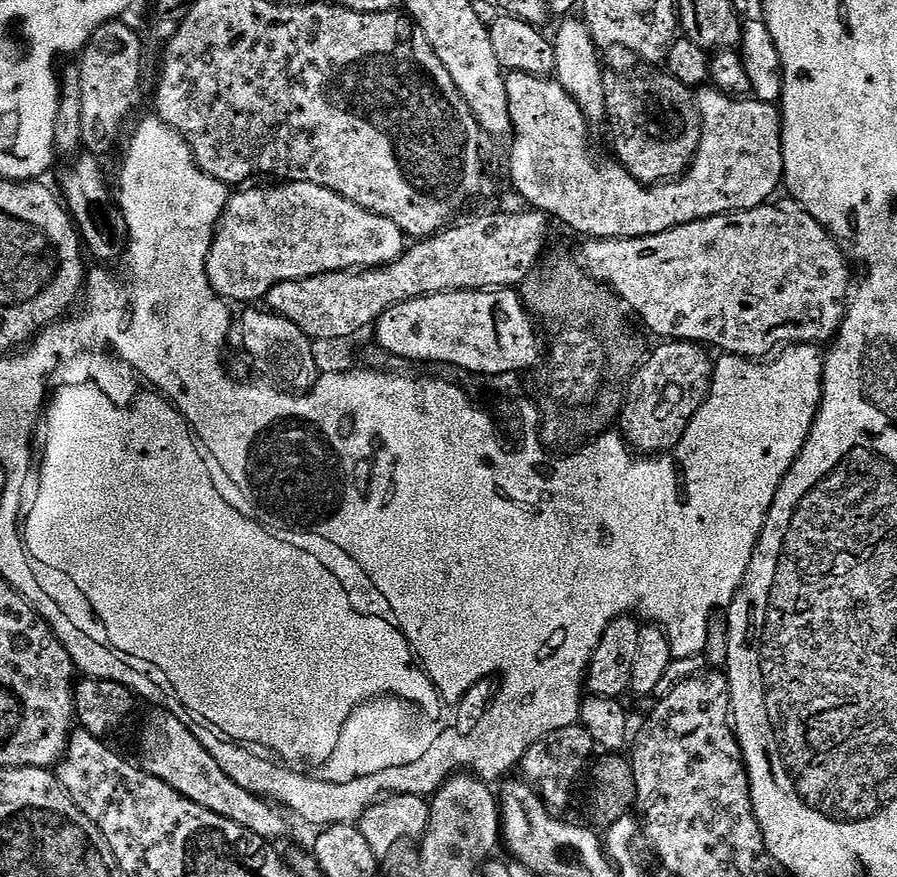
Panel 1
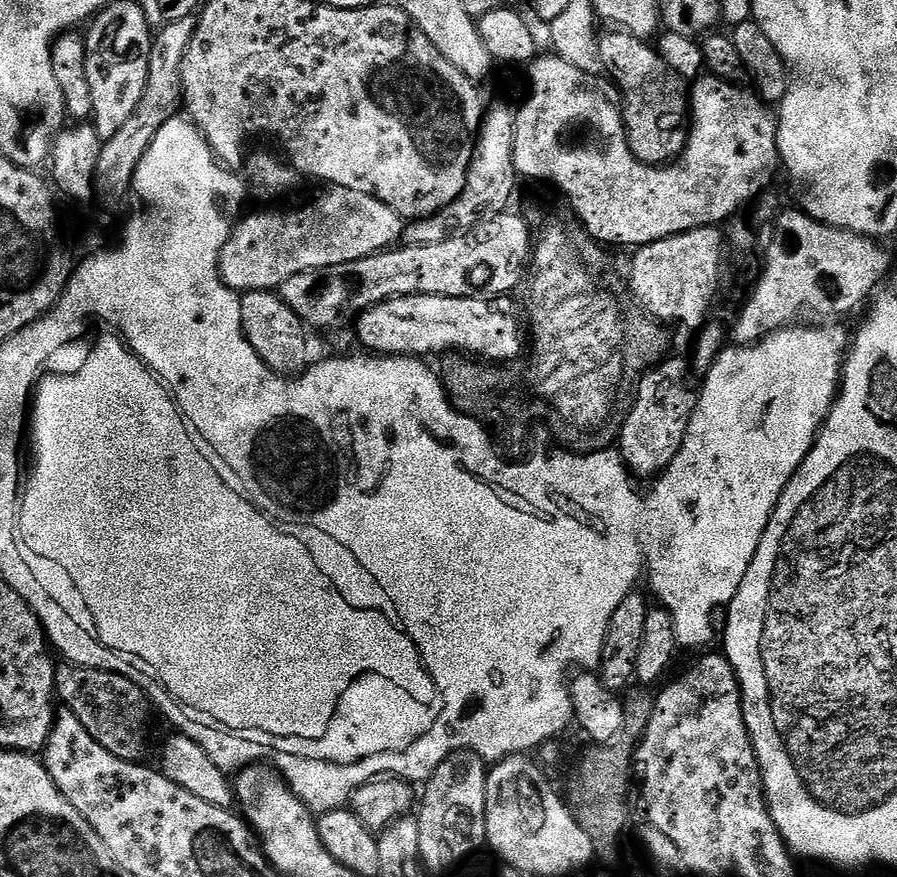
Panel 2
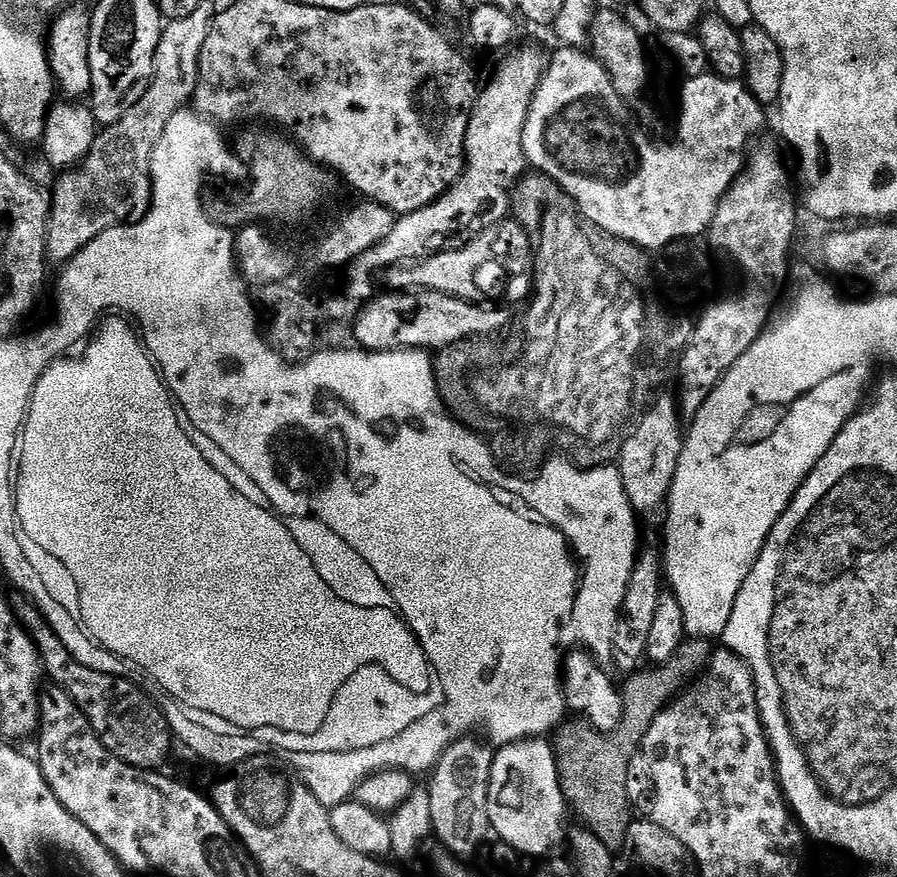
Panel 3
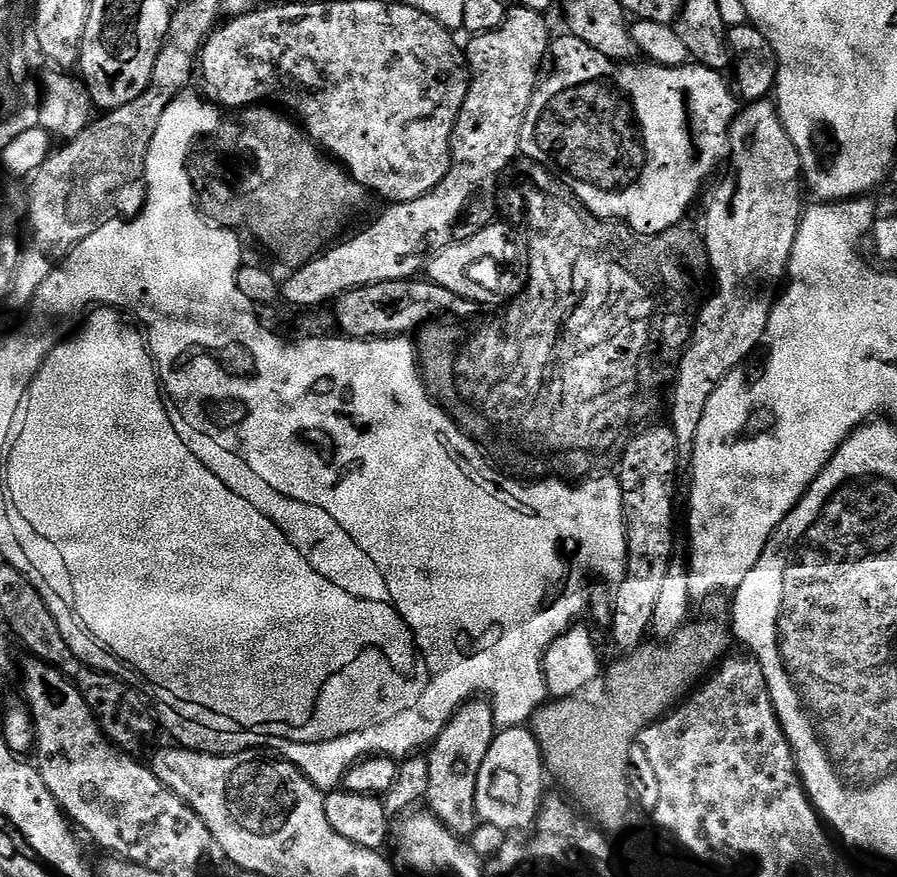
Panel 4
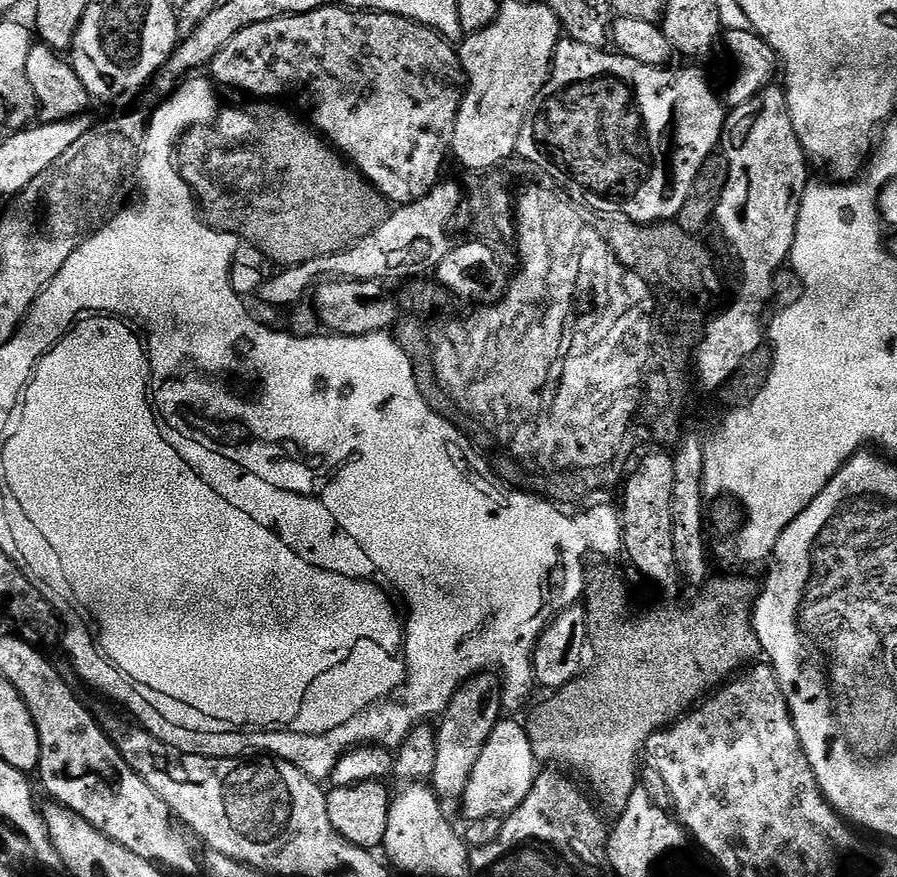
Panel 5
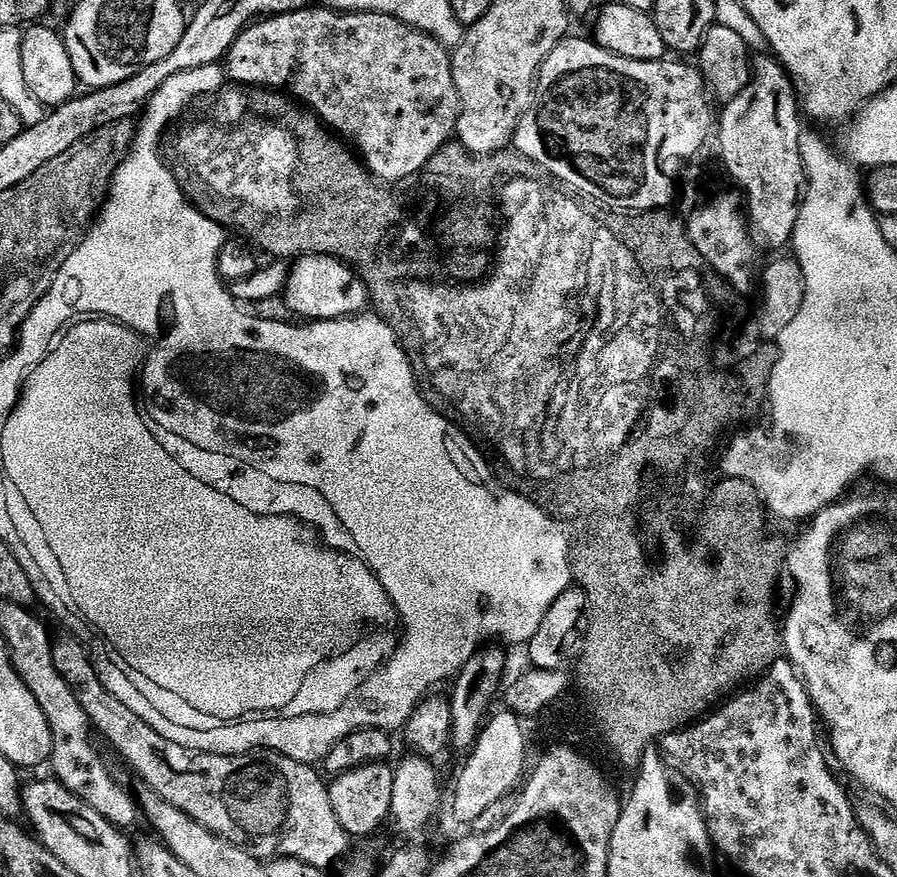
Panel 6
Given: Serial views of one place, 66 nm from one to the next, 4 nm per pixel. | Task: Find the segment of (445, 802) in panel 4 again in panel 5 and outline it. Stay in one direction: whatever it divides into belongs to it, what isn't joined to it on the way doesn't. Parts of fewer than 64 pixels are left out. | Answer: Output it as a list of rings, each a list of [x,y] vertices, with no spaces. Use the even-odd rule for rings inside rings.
[[[495,671],[475,672],[468,680],[460,683],[460,688],[450,698],[444,715],[439,717],[436,728],[438,758],[434,758],[430,784],[435,788],[437,796],[463,797],[474,762],[478,760],[478,754],[482,754],[494,726],[502,719],[500,704],[502,705],[502,681]]]

